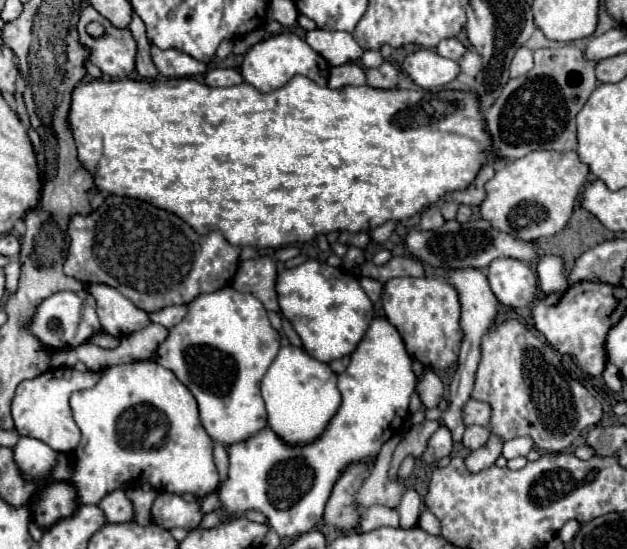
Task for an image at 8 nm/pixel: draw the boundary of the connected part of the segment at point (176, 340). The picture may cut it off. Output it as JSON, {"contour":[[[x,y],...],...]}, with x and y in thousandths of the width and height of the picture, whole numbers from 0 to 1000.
{"contour":[[[362,521],[337,536],[321,536],[301,554],[298,576],[270,601],[270,616],[250,638],[250,659],[279,678],[279,685],[305,710],[314,725],[321,769],[330,791],[359,809],[378,809],[378,801],[394,801],[426,776],[423,736],[413,714],[413,696],[432,659],[445,641],[445,605],[429,590],[426,565],[404,536],[378,532]]]}

